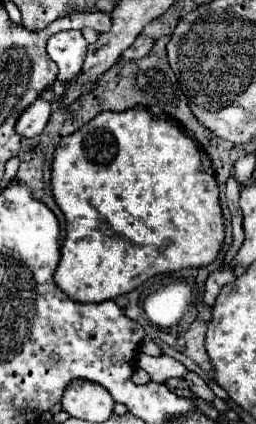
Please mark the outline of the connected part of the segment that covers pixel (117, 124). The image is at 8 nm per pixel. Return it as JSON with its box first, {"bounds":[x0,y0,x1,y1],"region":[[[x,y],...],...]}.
{"bounds":[51,108,225,302],"region":[[[131,108],[125,112],[101,112],[93,120],[85,122],[77,132],[63,138],[55,150],[53,164],[51,164],[51,192],[65,216],[65,240],[61,246],[61,260],[55,270],[55,284],[73,300],[73,302],[105,302],[113,300],[115,296],[127,294],[145,280],[165,272],[177,272],[183,268],[201,268],[209,266],[225,240],[223,228],[223,214],[219,206],[219,188],[215,178],[201,166],[201,152],[197,144],[185,134],[185,130],[173,122],[153,118],[145,108]]]}

